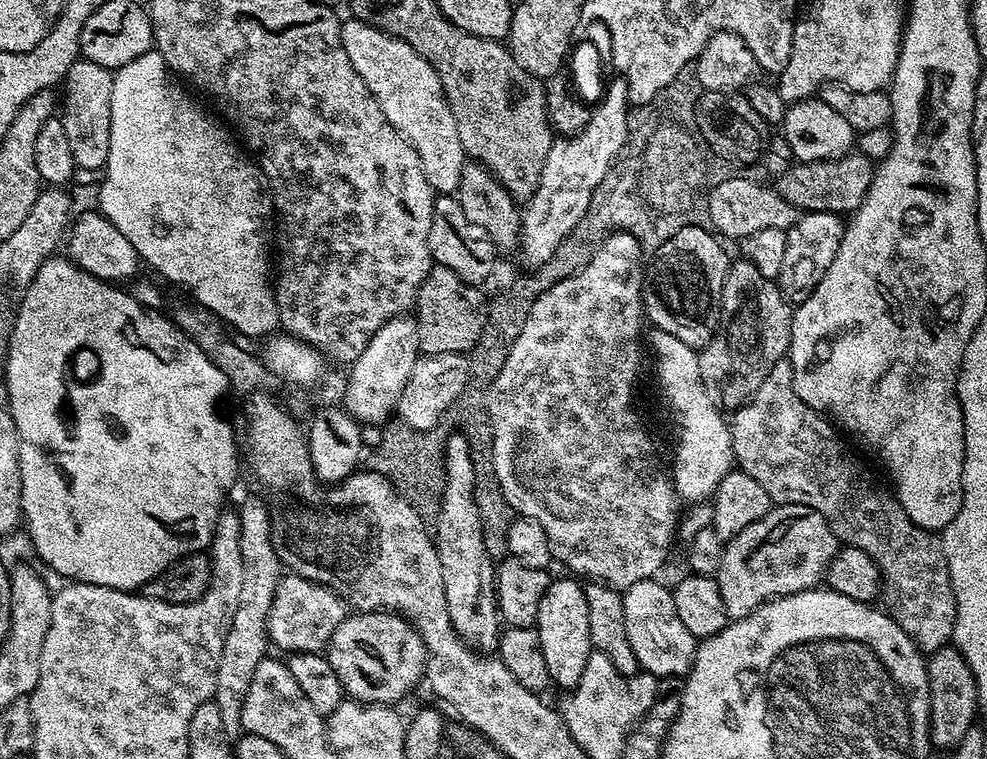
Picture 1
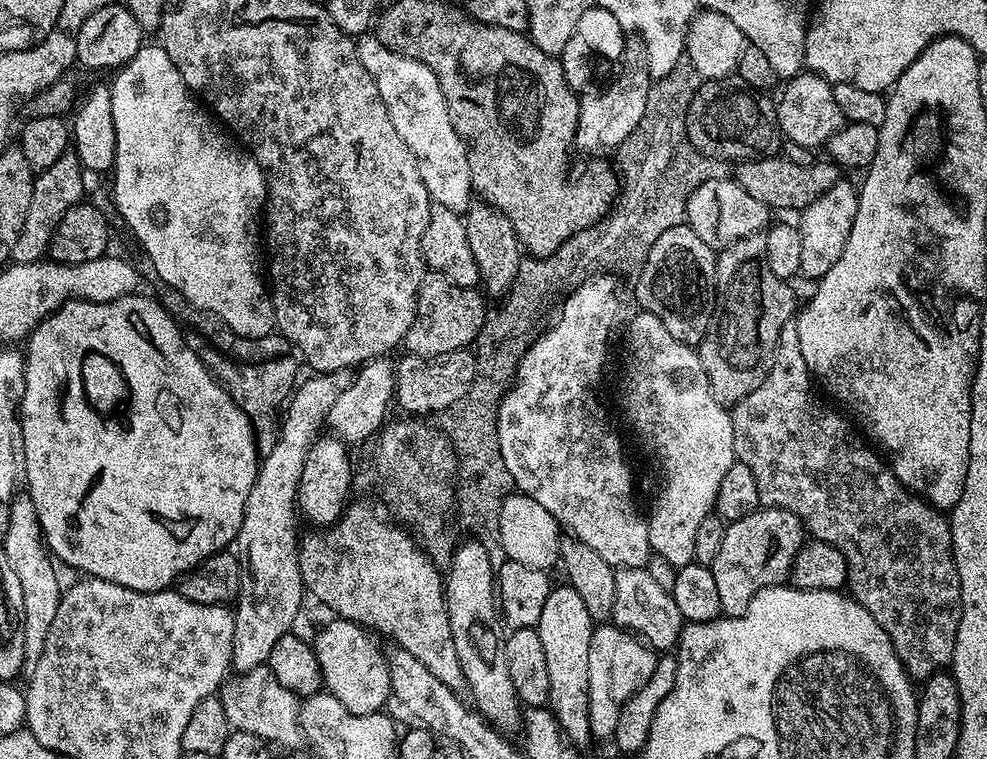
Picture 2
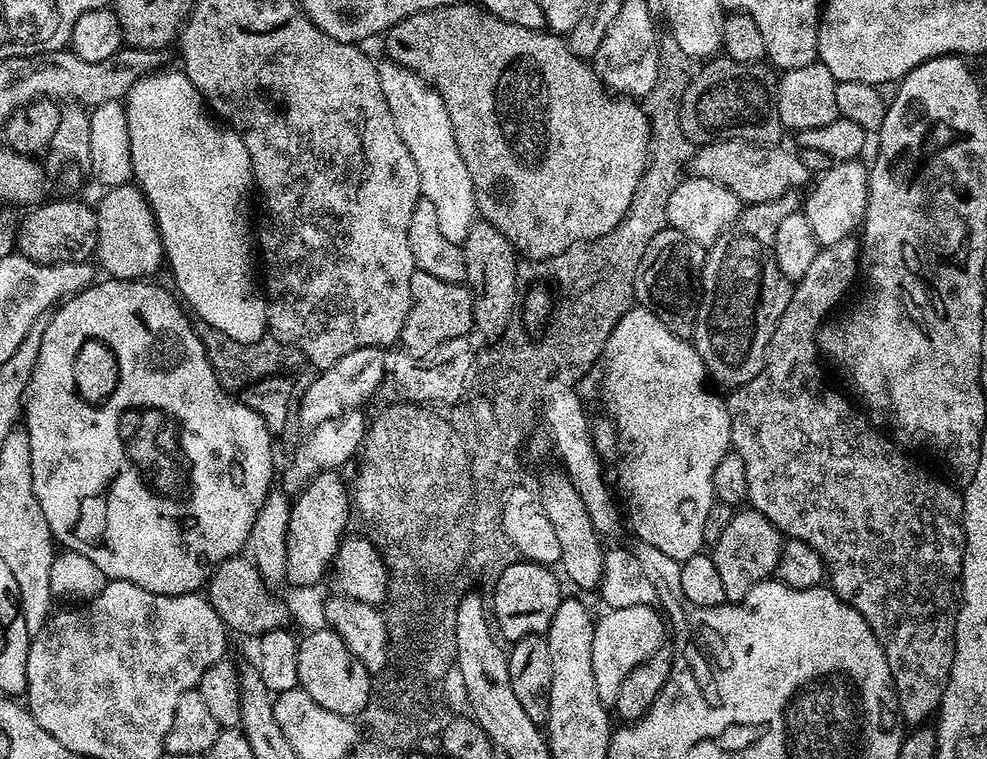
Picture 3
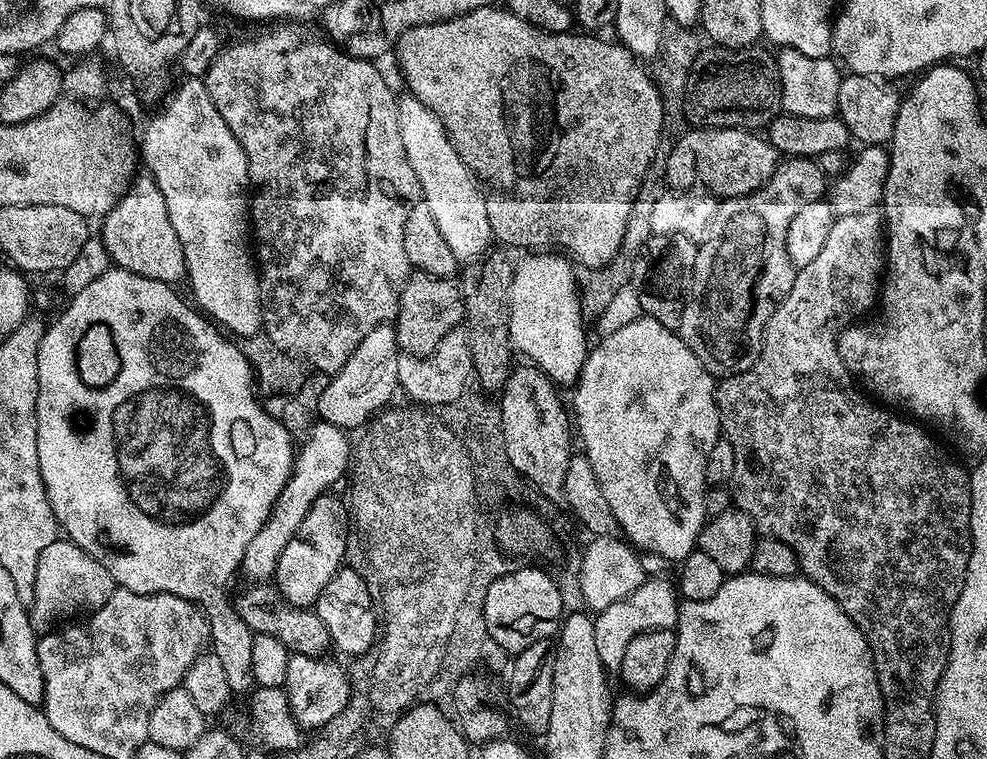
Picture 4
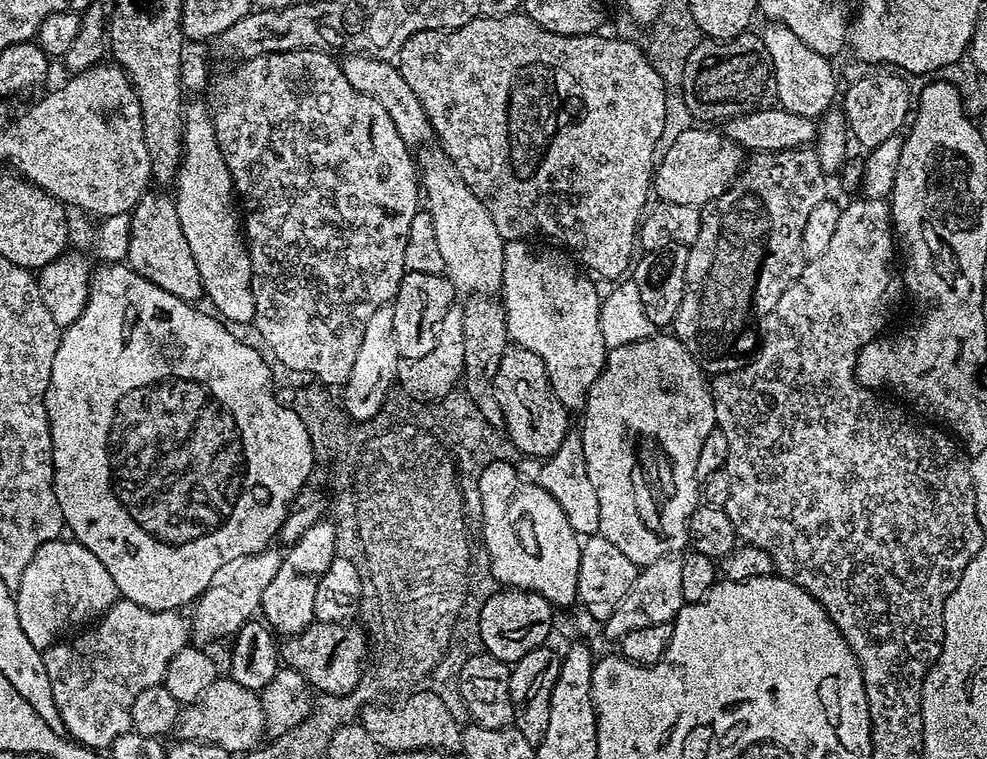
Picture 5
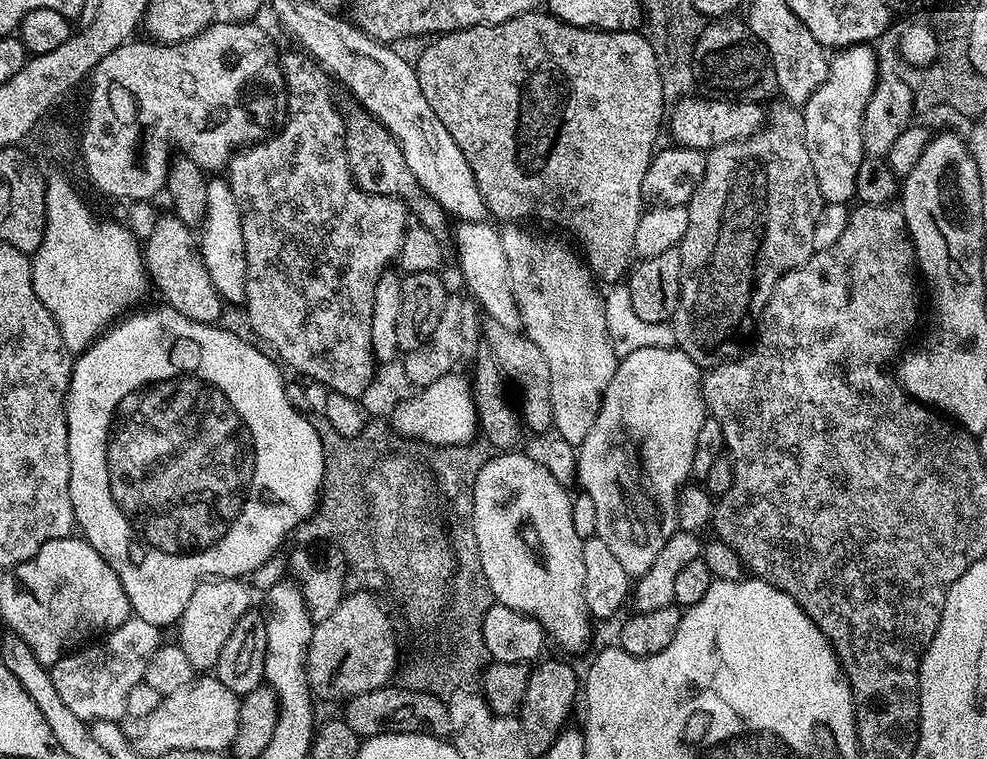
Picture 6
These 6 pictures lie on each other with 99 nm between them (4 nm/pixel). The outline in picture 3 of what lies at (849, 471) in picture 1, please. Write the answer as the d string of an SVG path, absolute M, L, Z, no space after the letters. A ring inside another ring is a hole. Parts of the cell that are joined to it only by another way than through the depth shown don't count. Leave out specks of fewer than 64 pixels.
M849 238L836 242L829 248L820 248L814 262L810 262L810 270L792 289L790 306L786 306L786 314L778 322L774 334L770 338L768 357L762 371L750 382L740 388L731 389L727 393L726 403L730 414L730 430L732 431L731 451L742 454L742 462L746 462L746 486L748 487L747 503L758 513L767 518L785 537L801 540L809 544L824 561L826 584L833 594L842 602L846 602L874 630L874 638L882 646L886 654L886 662L890 666L892 681L896 687L896 700L900 704L898 713L901 721L908 726L924 726L928 720L937 715L942 694L950 678L950 666L954 662L954 646L956 645L956 616L960 613L960 579L964 565L964 498L959 487L951 488L948 484L936 480L929 488L912 488L920 480L920 472L911 460L907 451L894 446L893 441L859 407L855 408L846 397L834 389L828 388L824 381L824 372L816 361L818 357L818 333L822 325L829 319L828 311L848 292L848 287L858 280L858 261L862 251L859 243Z

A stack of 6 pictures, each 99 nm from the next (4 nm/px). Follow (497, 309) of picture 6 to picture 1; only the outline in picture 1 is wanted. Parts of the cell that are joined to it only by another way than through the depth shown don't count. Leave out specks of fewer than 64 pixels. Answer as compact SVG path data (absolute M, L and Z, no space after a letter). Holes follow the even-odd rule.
M345 19L340 25L340 37L354 70L362 74L370 94L374 94L378 106L382 106L382 114L386 114L390 126L397 128L408 139L410 146L414 146L422 162L426 182L430 182L433 193L455 193L458 182L462 178L462 166L466 162L466 157L462 142L458 138L458 126L454 126L454 114L450 110L448 99L444 97L442 82L430 66L430 62L426 62L426 58L419 56L404 40L378 30L364 20Z

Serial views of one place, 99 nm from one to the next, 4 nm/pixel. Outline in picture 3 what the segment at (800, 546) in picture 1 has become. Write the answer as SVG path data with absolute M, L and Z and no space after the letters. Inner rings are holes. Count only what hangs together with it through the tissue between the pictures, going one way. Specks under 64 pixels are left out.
M751 506L740 511L732 515L730 524L722 530L722 536L710 548L728 602L743 601L744 595L755 584L760 584L775 573L782 543L782 534L765 516L758 514Z

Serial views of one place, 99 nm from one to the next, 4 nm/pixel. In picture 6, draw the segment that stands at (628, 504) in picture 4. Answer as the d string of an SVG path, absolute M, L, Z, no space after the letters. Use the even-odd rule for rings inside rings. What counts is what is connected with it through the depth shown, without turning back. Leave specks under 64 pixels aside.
M675 346L670 348L643 348L634 350L634 354L623 357L619 361L613 380L601 398L601 406L598 410L594 426L589 434L582 441L576 453L576 475L578 484L581 484L582 492L589 496L594 502L595 513L597 514L597 528L595 535L610 546L610 551L614 553L614 558L618 558L618 563L622 565L622 570L630 578L639 578L654 566L654 558L658 558L658 550L666 546L666 542L678 531L676 523L676 501L682 486L689 483L692 476L692 463L694 462L694 446L698 446L698 430L702 430L702 422L706 418L706 405L704 403L704 393L702 391L702 370L696 365L688 355Z

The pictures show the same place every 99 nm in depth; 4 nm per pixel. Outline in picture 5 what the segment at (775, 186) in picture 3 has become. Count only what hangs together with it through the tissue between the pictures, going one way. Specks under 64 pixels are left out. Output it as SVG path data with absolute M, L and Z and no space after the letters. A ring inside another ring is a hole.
M696 126L700 128L684 128L672 140L668 149L663 149L658 163L654 168L652 188L657 201L678 202L681 206L694 206L703 209L704 205L723 194L736 179L746 160L745 149L735 144L723 131L715 132L712 126Z

